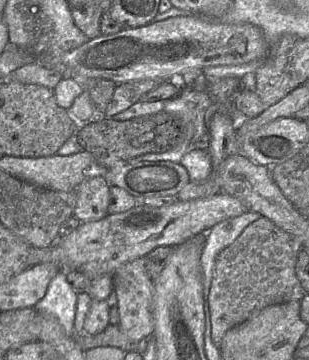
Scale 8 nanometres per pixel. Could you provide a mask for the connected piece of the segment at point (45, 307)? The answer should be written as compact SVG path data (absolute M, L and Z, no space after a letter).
M58 272L50 281L46 294L34 306L39 314L55 318L68 335L75 335L74 319L77 293L66 279L66 273Z

